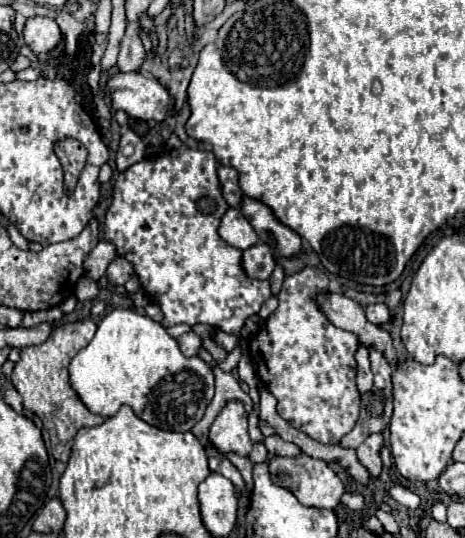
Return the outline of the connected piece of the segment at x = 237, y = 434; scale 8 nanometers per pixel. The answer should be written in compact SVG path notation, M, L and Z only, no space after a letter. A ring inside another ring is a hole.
M231 400L215 418L211 432L211 444L221 452L235 452L239 456L249 456L253 444L247 434L247 412L241 402Z

